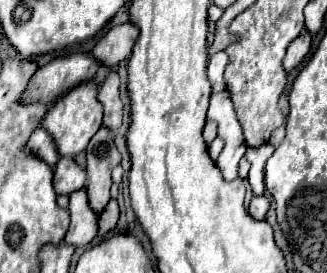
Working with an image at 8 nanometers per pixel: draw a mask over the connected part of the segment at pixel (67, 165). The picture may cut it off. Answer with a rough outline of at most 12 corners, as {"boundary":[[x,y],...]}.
{"boundary":[[58,160],[54,190],[72,194],[86,186],[86,172],[74,160]]}

